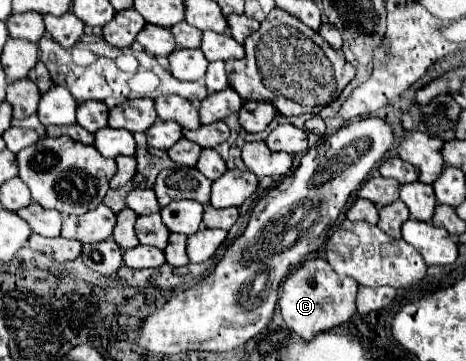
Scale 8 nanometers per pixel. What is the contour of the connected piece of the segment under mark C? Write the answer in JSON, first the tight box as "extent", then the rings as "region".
{"extent":[278,257,358,341],"region":[[[316,257],[308,259],[286,277],[278,305],[288,329],[298,333],[302,339],[310,341],[314,339],[314,335],[346,323],[356,313],[356,295],[358,283],[354,279],[340,279],[340,275],[330,267],[326,259]]]}

